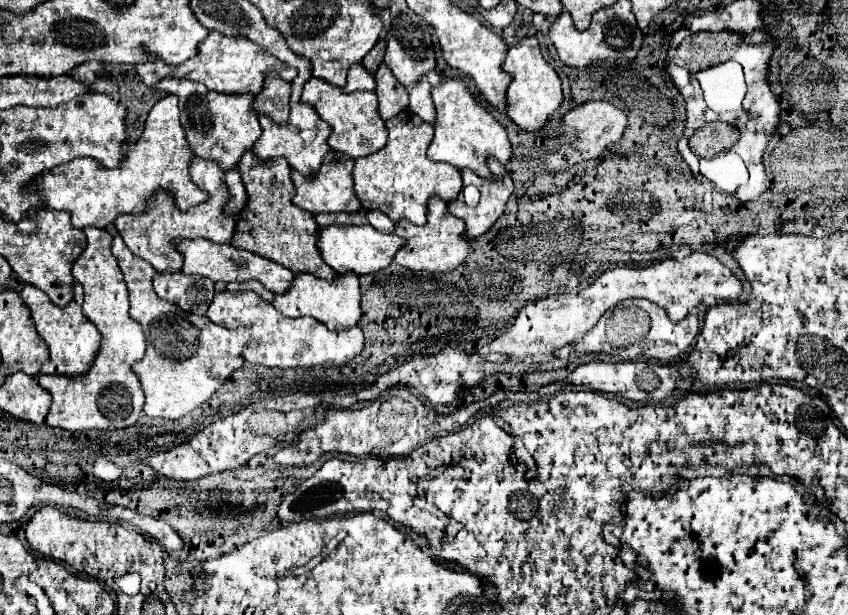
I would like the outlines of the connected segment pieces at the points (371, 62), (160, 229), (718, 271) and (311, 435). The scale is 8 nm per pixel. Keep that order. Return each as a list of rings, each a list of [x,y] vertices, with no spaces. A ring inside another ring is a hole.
[[[384,35],[381,36],[378,43],[362,60],[362,64],[370,73],[375,74],[378,66],[383,62],[385,49],[386,49],[386,40]]]
[[[193,158],[189,174],[193,182],[209,194],[209,200],[205,204],[199,204],[195,208],[189,208],[187,212],[181,212],[167,192],[157,192],[153,198],[149,198],[147,210],[141,216],[119,216],[115,220],[115,226],[123,236],[125,244],[129,246],[129,250],[145,258],[149,264],[153,264],[157,272],[173,274],[181,270],[183,254],[179,254],[175,240],[205,238],[215,244],[223,244],[223,242],[231,242],[235,232],[235,220],[229,220],[229,216],[221,216],[221,208],[225,208],[225,200],[229,200],[229,192],[225,192],[225,184],[221,184],[221,174],[225,172],[221,172],[217,164],[209,164],[209,160]]]
[[[693,252],[683,262],[663,260],[649,268],[613,268],[599,276],[589,288],[585,290],[619,290],[619,302],[625,298],[645,298],[657,306],[661,306],[673,322],[681,322],[691,308],[701,304],[705,296],[713,296],[723,302],[737,302],[743,284],[741,280],[715,256],[707,252]]]
[[[397,388],[397,396],[387,398],[387,400],[375,400],[369,406],[359,408],[359,410],[327,410],[323,424],[315,426],[313,430],[305,430],[299,436],[299,442],[279,450],[273,456],[273,460],[275,464],[289,468],[289,466],[311,466],[313,462],[321,458],[321,454],[331,454],[331,452],[353,454],[353,456],[371,454],[377,458],[409,456],[415,448],[427,444],[429,440],[461,430],[461,426],[465,426],[469,418],[477,416],[479,410],[503,402],[505,396],[509,394],[499,388],[497,394],[493,394],[491,398],[483,402],[473,402],[459,408],[455,414],[441,416],[441,414],[435,414],[435,410],[423,406],[421,400],[407,388]]]

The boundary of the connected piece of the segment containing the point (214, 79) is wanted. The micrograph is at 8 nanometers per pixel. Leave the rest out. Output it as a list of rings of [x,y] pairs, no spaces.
[[[209,32],[209,36],[205,38],[205,44],[201,44],[199,56],[193,60],[187,60],[185,64],[179,64],[177,68],[169,68],[167,64],[161,64],[161,60],[155,60],[153,64],[139,64],[135,68],[147,86],[155,86],[163,78],[177,76],[177,78],[189,78],[189,80],[201,82],[213,92],[221,92],[221,94],[247,94],[249,92],[253,96],[257,96],[263,90],[263,80],[265,80],[265,74],[269,72],[277,72],[287,82],[293,82],[293,78],[297,76],[295,68],[281,64],[281,60],[269,56],[269,52],[267,54],[261,52],[261,48],[257,48],[251,40],[229,38],[229,36],[221,36],[219,32]]]

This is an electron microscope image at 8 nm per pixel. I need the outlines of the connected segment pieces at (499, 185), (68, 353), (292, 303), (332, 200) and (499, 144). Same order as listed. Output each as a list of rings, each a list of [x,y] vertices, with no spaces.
[[[461,172],[463,184],[473,184],[481,192],[481,202],[471,208],[465,204],[463,196],[457,202],[449,202],[449,212],[465,222],[465,238],[471,242],[485,232],[501,218],[505,204],[513,192],[513,180],[505,176],[505,180],[481,180],[473,176],[473,172]]]
[[[29,284],[21,292],[21,298],[31,312],[31,318],[35,320],[37,332],[47,342],[49,352],[51,352],[49,362],[45,362],[43,368],[41,368],[41,372],[45,372],[45,374],[61,374],[61,376],[79,378],[79,376],[85,376],[85,372],[89,372],[89,368],[93,366],[93,362],[97,358],[97,352],[99,352],[99,346],[101,346],[101,334],[81,312],[81,304],[83,304],[81,284],[75,284],[73,292],[75,292],[73,300],[65,308],[55,306],[47,298],[45,292],[41,292],[39,288],[31,288]]]
[[[297,274],[293,280],[293,286],[289,288],[289,292],[277,296],[273,292],[269,292],[267,288],[263,288],[263,284],[257,284],[255,280],[247,280],[247,282],[233,282],[227,284],[227,290],[231,292],[245,292],[245,290],[253,290],[257,292],[263,300],[267,300],[269,304],[273,304],[283,316],[291,316],[291,318],[299,318],[299,316],[311,316],[319,322],[323,322],[329,330],[337,330],[337,328],[351,328],[361,320],[361,292],[359,292],[359,278],[357,274],[343,274],[341,280],[335,282],[327,282],[321,280],[317,276],[309,276],[309,274]]]
[[[329,152],[325,164],[321,166],[321,172],[317,172],[317,176],[313,176],[313,180],[305,180],[305,176],[301,176],[299,172],[293,172],[293,182],[297,188],[297,194],[293,198],[293,204],[311,212],[311,214],[319,214],[319,212],[361,212],[361,202],[353,190],[353,178],[351,178],[351,168],[353,168],[355,160],[349,158],[347,154],[341,152]]]
[[[459,78],[443,80],[437,88],[431,90],[431,96],[437,108],[437,124],[427,158],[433,162],[447,162],[459,170],[473,170],[481,178],[493,178],[487,166],[487,158],[495,156],[503,166],[513,158],[513,148],[505,128],[475,100],[475,96],[467,90],[467,84]]]

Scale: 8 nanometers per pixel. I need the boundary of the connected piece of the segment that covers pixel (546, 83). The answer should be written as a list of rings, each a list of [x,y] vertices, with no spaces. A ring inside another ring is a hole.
[[[525,38],[519,46],[509,48],[503,68],[505,68],[505,72],[509,72],[513,76],[513,82],[507,90],[507,116],[521,130],[539,134],[539,136],[547,136],[541,132],[545,130],[547,122],[553,118],[555,110],[559,110],[559,106],[563,102],[563,90],[561,90],[561,80],[559,80],[557,72],[541,56],[537,38]]]

